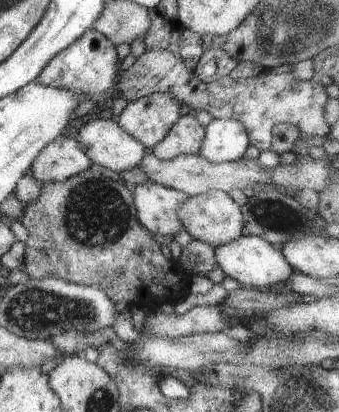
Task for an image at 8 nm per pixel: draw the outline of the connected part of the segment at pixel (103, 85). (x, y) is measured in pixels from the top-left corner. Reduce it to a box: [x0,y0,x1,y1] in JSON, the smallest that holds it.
[35,27,116,105]

